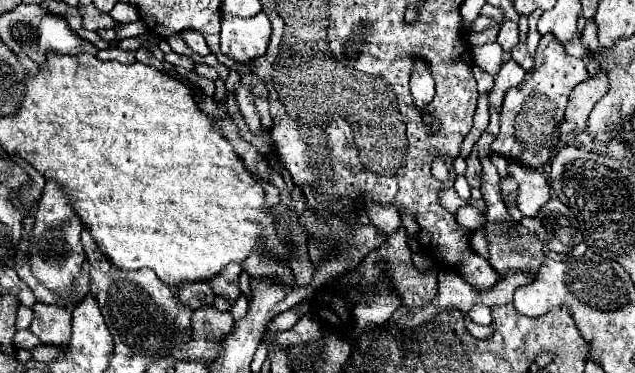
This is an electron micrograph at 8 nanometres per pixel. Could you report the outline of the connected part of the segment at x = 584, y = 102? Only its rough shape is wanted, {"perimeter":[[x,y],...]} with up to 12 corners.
{"perimeter":[[595,53],[601,77],[577,85],[569,97],[565,119],[575,131],[587,129],[593,105],[607,91],[605,59]]}

